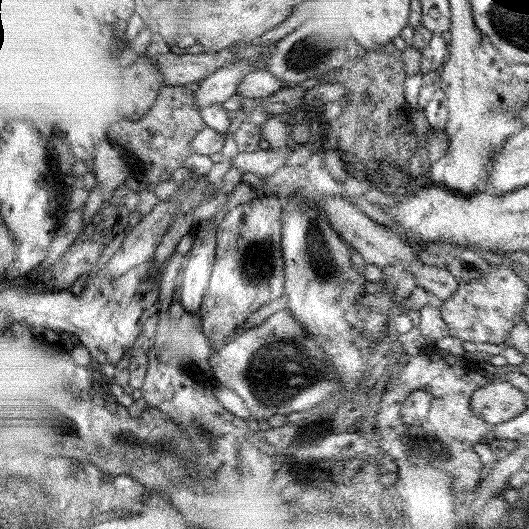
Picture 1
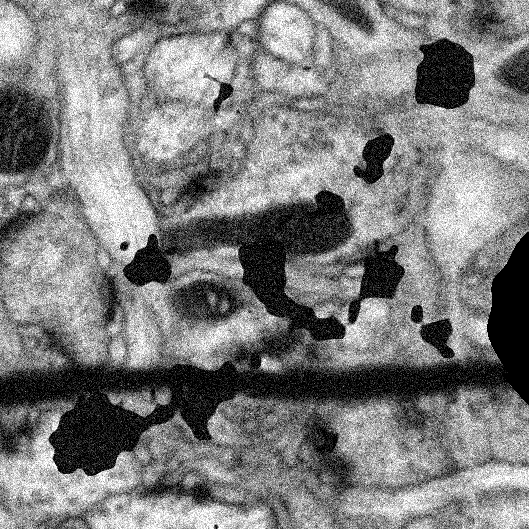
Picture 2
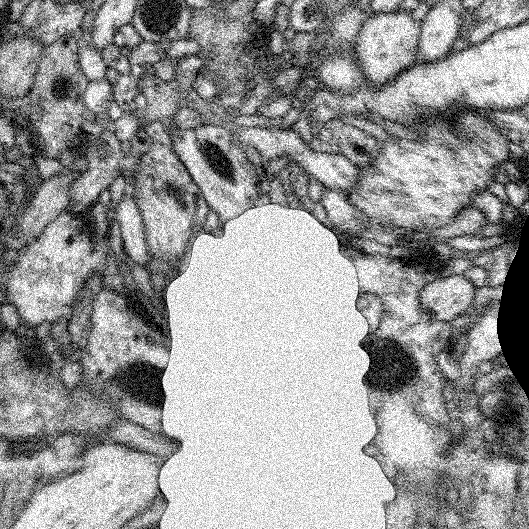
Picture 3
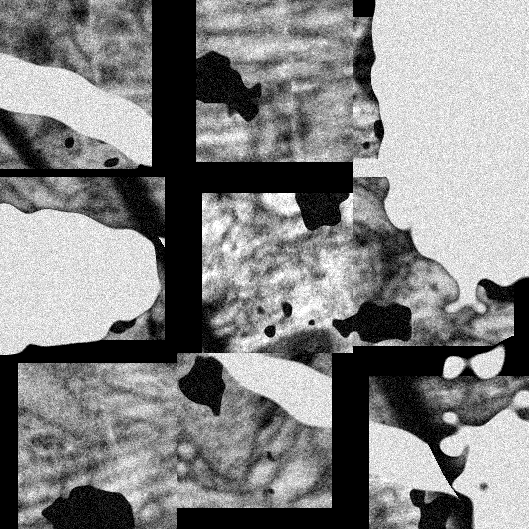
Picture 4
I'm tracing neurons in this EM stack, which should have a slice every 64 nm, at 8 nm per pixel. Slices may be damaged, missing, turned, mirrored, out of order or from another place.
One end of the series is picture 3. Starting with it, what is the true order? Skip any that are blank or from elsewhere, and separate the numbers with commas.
3, 1, 2, 4

